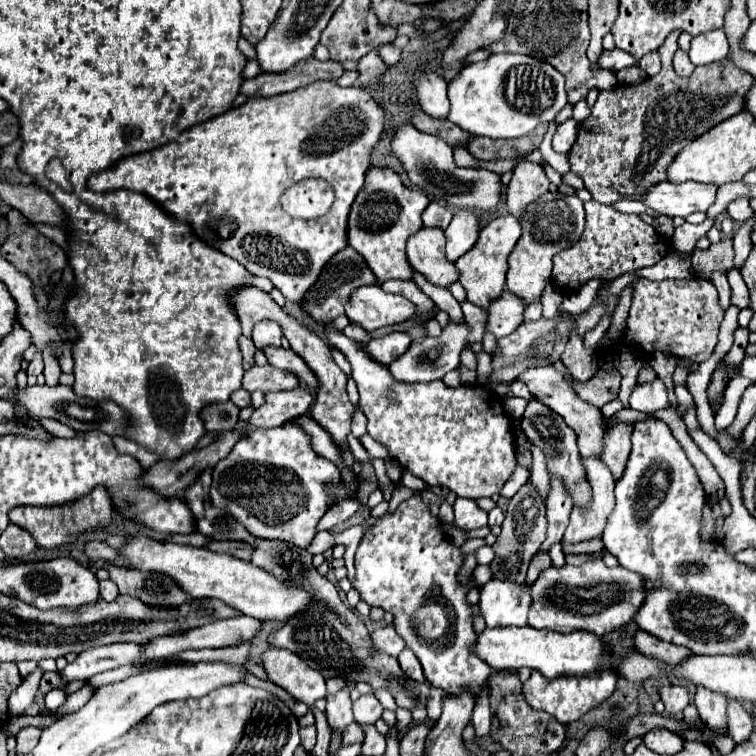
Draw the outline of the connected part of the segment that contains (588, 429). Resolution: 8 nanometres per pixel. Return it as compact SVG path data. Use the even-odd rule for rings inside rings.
M543 366L543 368L533 368L533 370L525 370L519 374L519 380L527 384L529 392L539 400L543 402L545 406L549 406L555 414L559 414L565 424L575 430L577 434L577 440L579 440L579 452L583 458L587 456L601 456L603 454L603 434L605 434L605 416L601 414L599 408L583 402L575 390L573 390L573 384L559 372L555 370L553 366Z

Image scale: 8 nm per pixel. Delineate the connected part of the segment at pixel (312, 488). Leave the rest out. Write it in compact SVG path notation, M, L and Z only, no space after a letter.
M287 422L277 428L257 428L241 438L213 468L209 502L229 510L253 536L309 546L315 526L331 506L325 484L339 484L339 468L311 450L309 436Z

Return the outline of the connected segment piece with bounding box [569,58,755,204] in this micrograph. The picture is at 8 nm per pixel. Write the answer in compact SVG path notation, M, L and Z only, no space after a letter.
M723 58L723 60L719 60L719 62L711 62L711 64L705 64L705 66L697 66L695 72L693 72L689 78L677 76L675 70L671 68L671 64L669 64L669 62L663 62L663 70L661 70L657 76L647 78L647 80L641 82L639 86L621 86L621 84L619 84L619 86L615 86L613 92L601 92L601 94L599 94L599 98L597 98L597 102L595 102L595 106L593 106L593 110L591 110L591 116L581 124L577 142L575 142L575 146L571 148L571 152L569 152L571 170L575 170L575 172L583 178L585 188L591 192L593 200L597 200L597 202L601 202L601 204L615 204L617 200L623 200L623 198L641 200L641 196L643 196L651 186L655 186L655 184L667 180L667 168L669 168L669 164L675 160L675 156L677 156L691 140L699 138L701 134L705 134L705 132L709 132L713 126L717 126L719 122L731 118L731 116L735 116L735 114L739 114L739 112L743 110L743 106L745 106L745 94L749 92L749 88L753 86L753 82L755 82L753 76L751 76L749 72L737 68L729 58Z

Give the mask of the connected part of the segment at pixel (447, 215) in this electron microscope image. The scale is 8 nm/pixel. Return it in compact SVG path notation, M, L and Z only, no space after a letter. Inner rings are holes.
M431 202L427 206L427 210L423 212L423 224L427 228L439 228L439 230L445 230L449 226L453 218L453 210L447 208L447 206L441 206L437 202Z

